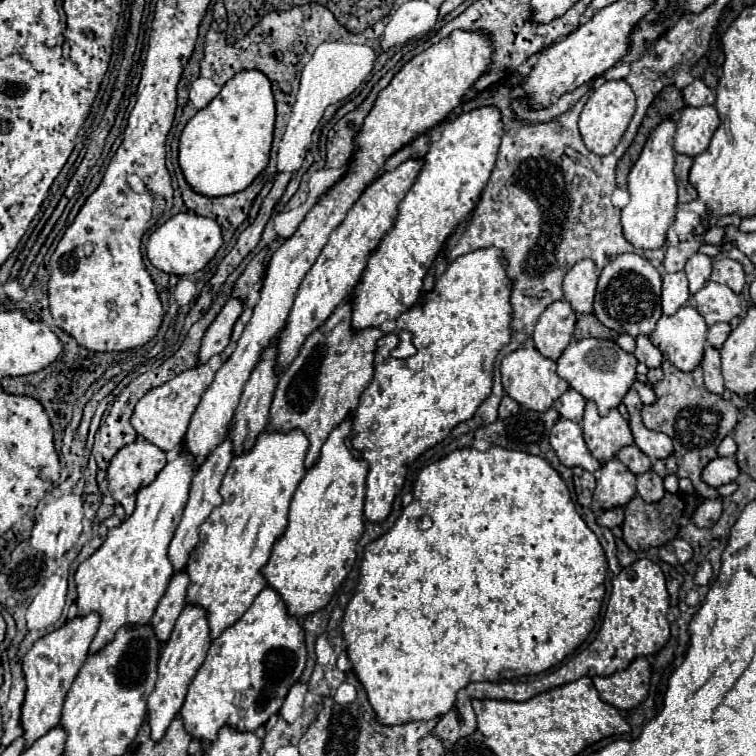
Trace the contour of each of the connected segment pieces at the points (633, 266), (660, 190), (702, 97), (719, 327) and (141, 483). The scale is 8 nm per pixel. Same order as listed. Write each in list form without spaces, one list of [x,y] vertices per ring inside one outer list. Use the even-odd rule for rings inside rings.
[[[621,254],[613,262],[609,262],[599,276],[599,286],[595,294],[595,310],[593,314],[607,328],[617,332],[625,332],[635,336],[651,334],[655,330],[657,320],[663,316],[661,312],[661,274],[657,268],[641,258],[639,254]]]
[[[663,120],[647,138],[643,152],[629,172],[631,202],[621,210],[621,224],[625,238],[637,248],[661,248],[665,244],[665,232],[673,224],[673,214],[677,206],[677,178],[673,174],[673,136],[675,120]]]
[[[693,80],[683,88],[683,98],[687,106],[707,106],[715,104],[715,94],[705,86],[703,80]]]
[[[717,322],[713,326],[709,326],[709,332],[707,332],[707,342],[713,346],[713,348],[721,348],[725,338],[729,336],[731,332],[731,326],[727,322]]]
[[[145,440],[127,444],[113,456],[107,482],[113,498],[125,508],[127,516],[135,510],[137,490],[149,486],[165,464],[165,452]]]

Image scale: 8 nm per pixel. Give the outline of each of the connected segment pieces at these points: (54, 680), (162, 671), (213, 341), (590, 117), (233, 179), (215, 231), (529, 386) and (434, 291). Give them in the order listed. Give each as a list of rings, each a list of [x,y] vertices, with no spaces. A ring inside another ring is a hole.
[[[87,614],[87,616],[77,616],[59,630],[39,638],[33,648],[25,654],[23,662],[23,674],[27,682],[27,692],[25,700],[21,706],[21,728],[23,728],[23,738],[25,746],[33,746],[33,742],[41,736],[45,736],[53,726],[59,724],[61,718],[61,708],[65,702],[65,696],[79,674],[83,662],[87,660],[87,650],[89,644],[99,628],[99,616],[97,614]]]
[[[191,604],[185,606],[181,616],[177,618],[177,624],[173,628],[169,642],[161,650],[159,666],[157,666],[157,674],[159,674],[157,684],[147,700],[147,722],[151,728],[151,738],[155,742],[159,742],[163,738],[169,724],[173,722],[177,712],[181,710],[181,706],[185,702],[187,688],[189,688],[191,680],[195,678],[197,670],[201,668],[209,646],[211,646],[211,638],[209,638],[209,626],[205,620],[205,612],[199,606],[191,606]]]
[[[231,298],[221,308],[221,312],[217,314],[217,318],[213,320],[213,324],[207,328],[207,332],[203,336],[201,350],[199,350],[199,364],[205,364],[211,356],[221,354],[227,348],[227,344],[231,340],[233,324],[239,318],[241,310],[243,310],[243,300],[239,300],[239,298]]]
[[[607,80],[601,88],[597,88],[589,96],[589,100],[585,102],[585,106],[581,110],[579,132],[581,132],[585,146],[599,156],[611,154],[615,150],[615,146],[619,144],[625,128],[629,126],[633,112],[635,112],[635,94],[633,94],[631,86],[625,80]]]
[[[259,70],[235,74],[183,128],[179,138],[179,166],[189,186],[209,198],[245,190],[269,162],[273,122],[275,102],[267,76]]]
[[[177,214],[169,218],[165,224],[161,224],[151,236],[145,246],[149,262],[165,272],[165,274],[175,274],[175,276],[187,276],[193,272],[199,272],[209,264],[209,260],[217,254],[221,248],[221,228],[215,224],[211,218],[203,218],[197,214]]]
[[[519,348],[511,354],[507,354],[501,362],[501,378],[505,394],[509,394],[513,400],[517,400],[527,410],[549,410],[553,402],[569,390],[569,382],[557,376],[557,364],[551,358],[545,358],[537,348]]]
[[[497,248],[475,250],[465,256],[459,256],[449,264],[449,268],[435,278],[435,284],[425,292],[417,304],[405,310],[395,320],[395,330],[385,334],[377,342],[375,350],[375,374],[369,388],[359,398],[359,408],[353,418],[351,446],[361,460],[369,464],[367,472],[367,492],[365,492],[365,516],[369,522],[383,522],[391,508],[393,500],[403,488],[405,474],[409,464],[427,448],[441,442],[453,426],[469,420],[479,404],[491,394],[493,382],[493,364],[497,352],[511,340],[511,304],[509,304],[511,282],[505,276],[505,260]],[[399,332],[413,332],[413,344],[417,354],[405,360],[393,358],[391,350],[399,346]]]

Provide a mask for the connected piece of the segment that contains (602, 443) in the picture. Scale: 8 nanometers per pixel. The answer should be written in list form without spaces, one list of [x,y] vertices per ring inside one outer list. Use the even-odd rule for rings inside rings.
[[[589,400],[585,406],[581,428],[583,428],[583,436],[589,452],[601,464],[611,460],[619,448],[633,444],[631,428],[627,420],[619,414],[619,410],[613,408],[609,410],[607,416],[599,416],[593,400]]]

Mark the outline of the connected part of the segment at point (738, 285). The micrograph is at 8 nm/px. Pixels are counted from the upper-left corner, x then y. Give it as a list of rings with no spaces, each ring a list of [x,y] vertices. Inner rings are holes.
[[[719,258],[713,262],[711,280],[719,282],[719,284],[727,284],[733,292],[739,294],[743,290],[743,284],[745,284],[745,272],[737,260]]]

